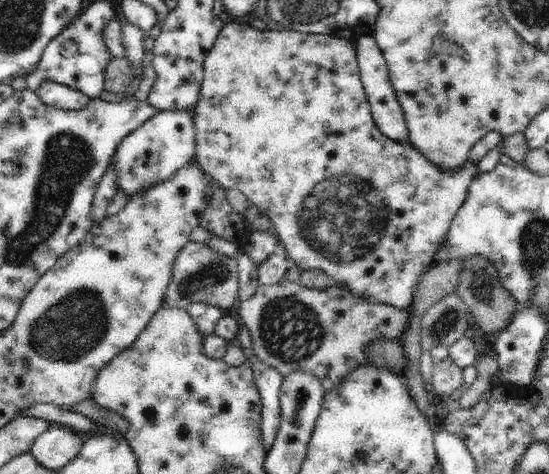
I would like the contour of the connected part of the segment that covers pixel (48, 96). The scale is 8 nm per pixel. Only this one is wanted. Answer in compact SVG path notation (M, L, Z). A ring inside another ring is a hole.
M51 80L42 81L36 94L44 104L65 111L82 110L92 99L80 90Z

